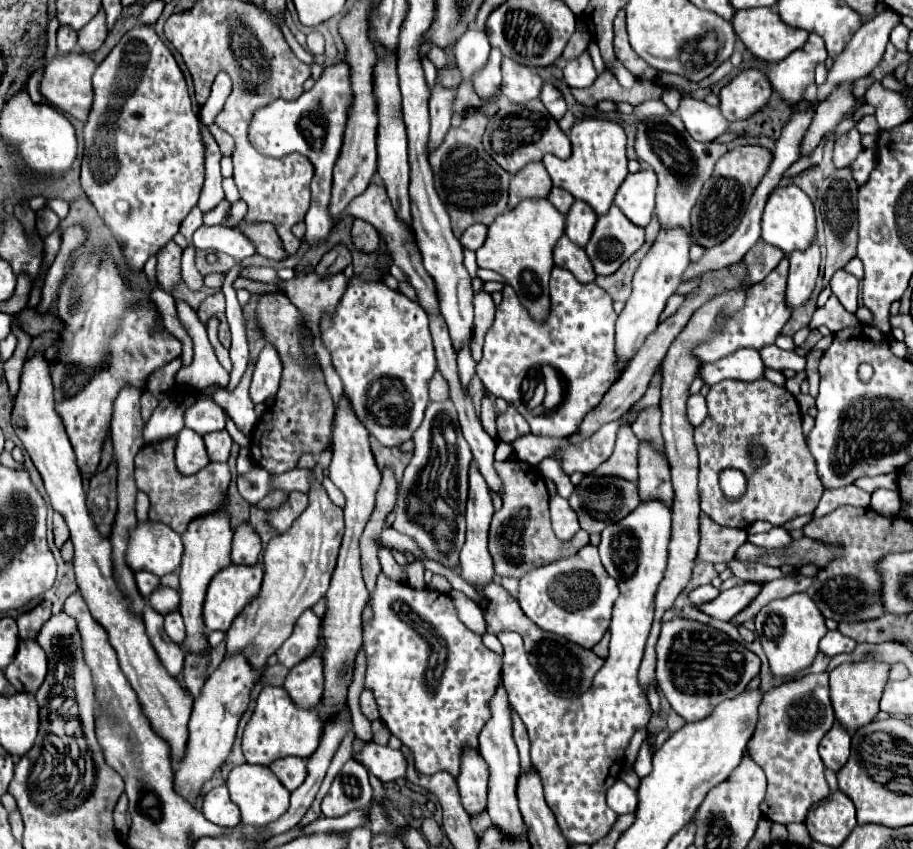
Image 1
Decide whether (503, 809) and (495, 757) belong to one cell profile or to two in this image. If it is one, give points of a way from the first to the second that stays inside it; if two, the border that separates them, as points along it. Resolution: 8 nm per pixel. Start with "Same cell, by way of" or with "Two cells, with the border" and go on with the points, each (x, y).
Same cell, by way of (500, 783)

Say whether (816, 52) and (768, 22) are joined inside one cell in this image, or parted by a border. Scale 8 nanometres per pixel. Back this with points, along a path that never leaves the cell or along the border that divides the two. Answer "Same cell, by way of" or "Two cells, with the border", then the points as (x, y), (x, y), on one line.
Two cells, with the border (750, 53), (760, 58), (763, 62), (783, 62), (785, 58), (788, 58), (788, 55), (800, 50), (808, 42), (810, 33)

